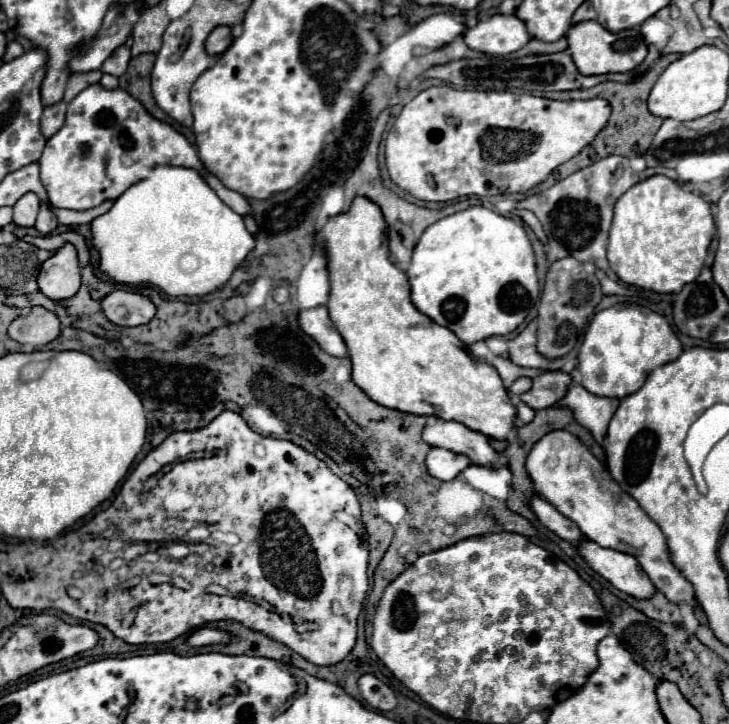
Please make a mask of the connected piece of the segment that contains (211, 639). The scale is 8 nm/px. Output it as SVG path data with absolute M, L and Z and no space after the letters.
M199 628L195 632L191 632L191 636L187 638L187 644L191 646L207 646L207 644L225 644L229 642L227 632L221 632L217 628Z

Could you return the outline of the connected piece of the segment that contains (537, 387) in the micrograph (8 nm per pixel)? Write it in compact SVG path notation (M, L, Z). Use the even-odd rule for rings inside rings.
M563 370L543 372L537 378L533 378L531 390L521 394L521 400L525 404L529 404L533 410L551 408L559 400L565 398L565 394L567 394L567 390L571 386L571 380L573 380L573 376L563 372Z

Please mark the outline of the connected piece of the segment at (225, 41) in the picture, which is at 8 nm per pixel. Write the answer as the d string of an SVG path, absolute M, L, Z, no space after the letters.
M219 26L219 28L215 28L215 30L209 34L209 38L205 40L205 50L207 50L207 54L211 54L211 56L219 56L219 54L223 54L223 52L227 50L227 46L229 46L231 42L233 42L231 28Z

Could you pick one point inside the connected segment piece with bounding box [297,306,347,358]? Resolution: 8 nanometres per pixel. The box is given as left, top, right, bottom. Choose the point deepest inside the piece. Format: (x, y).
(316, 323)

